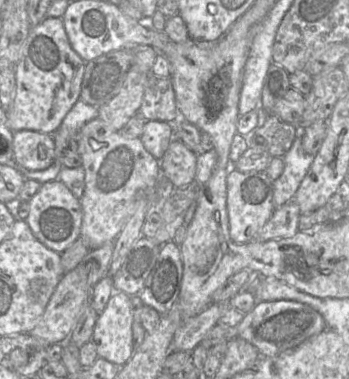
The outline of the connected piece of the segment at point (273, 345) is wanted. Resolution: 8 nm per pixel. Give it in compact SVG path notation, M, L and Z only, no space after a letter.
M291 300L263 301L257 302L249 313L244 314L230 338L240 337L251 343L261 358L272 358L298 347L326 329L322 315L308 304Z

